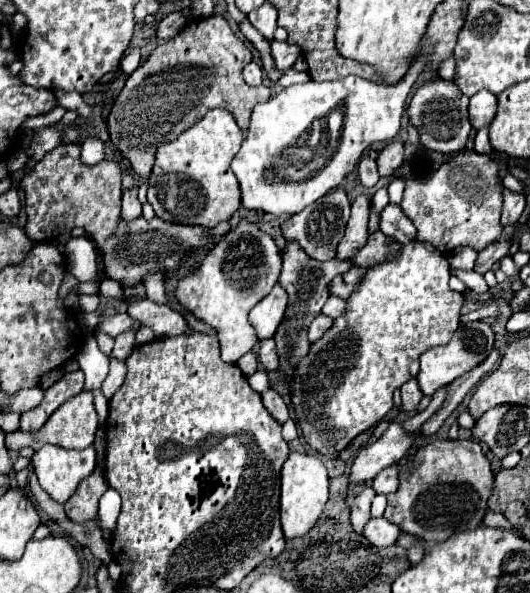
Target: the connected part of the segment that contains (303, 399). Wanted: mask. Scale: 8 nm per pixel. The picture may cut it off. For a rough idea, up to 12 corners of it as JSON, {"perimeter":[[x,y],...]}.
{"perimeter":[[428,242],[364,268],[292,384],[338,456],[446,344],[464,296]]}

